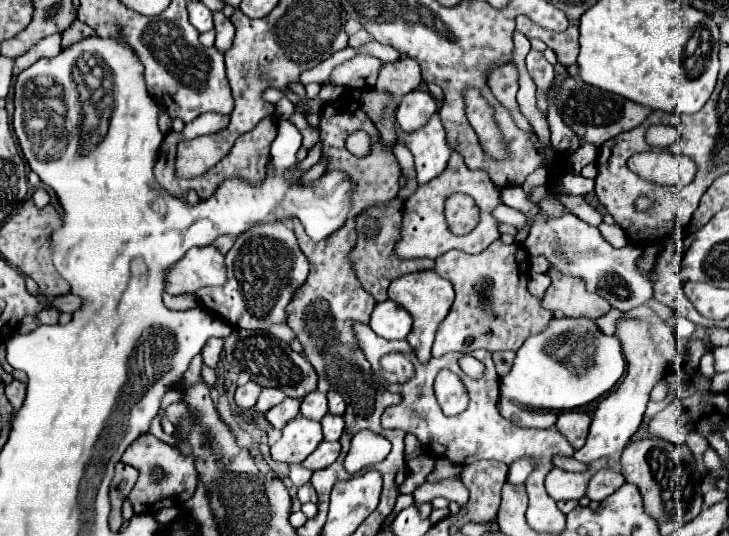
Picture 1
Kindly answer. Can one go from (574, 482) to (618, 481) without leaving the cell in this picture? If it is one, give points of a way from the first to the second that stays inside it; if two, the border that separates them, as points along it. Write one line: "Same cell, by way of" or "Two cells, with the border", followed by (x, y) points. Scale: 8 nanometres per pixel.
Two cells, with the border (586, 496), (590, 479), (600, 469), (613, 467)

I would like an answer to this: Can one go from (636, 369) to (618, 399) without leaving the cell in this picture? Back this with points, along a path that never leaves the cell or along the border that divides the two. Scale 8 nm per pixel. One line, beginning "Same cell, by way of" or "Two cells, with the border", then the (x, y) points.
Same cell, by way of (629, 386)

